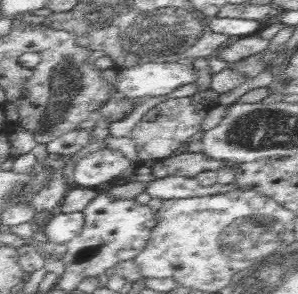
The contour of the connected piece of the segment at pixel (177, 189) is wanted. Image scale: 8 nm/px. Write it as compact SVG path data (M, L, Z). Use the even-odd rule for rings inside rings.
M179 176L156 179L147 184L146 193L150 194L152 198L160 198L161 200L227 193L230 192L230 190L239 188L235 183L227 185L216 183L212 186L203 187L195 178L184 178Z

